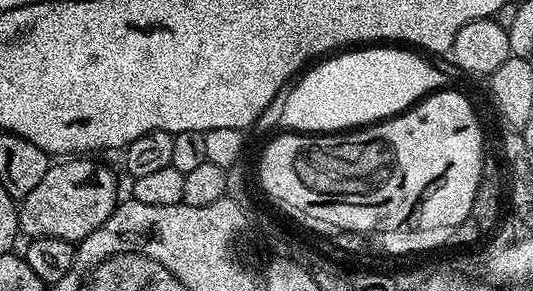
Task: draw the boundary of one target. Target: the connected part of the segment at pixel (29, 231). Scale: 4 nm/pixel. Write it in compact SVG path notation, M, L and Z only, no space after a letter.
M67 158L48 167L45 178L18 205L19 230L24 237L48 236L78 242L111 217L121 200L119 184L114 170L95 160L98 159Z

